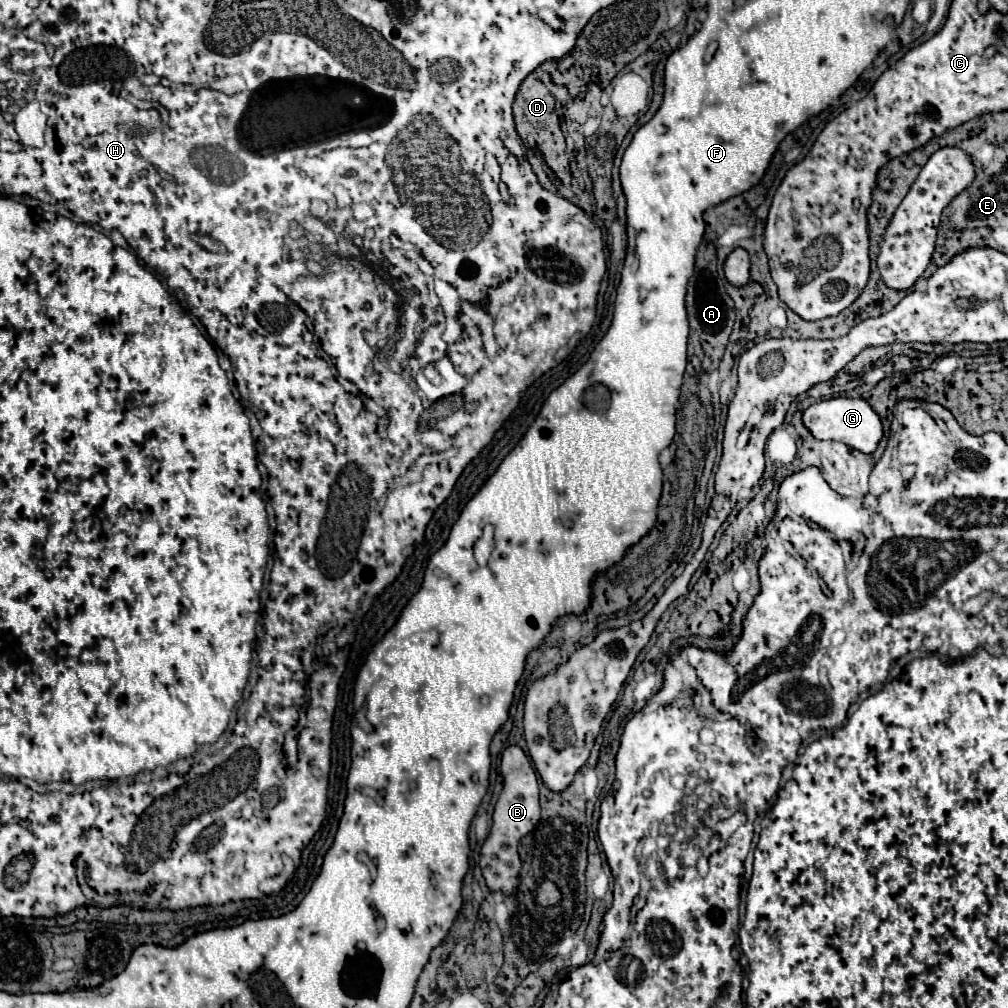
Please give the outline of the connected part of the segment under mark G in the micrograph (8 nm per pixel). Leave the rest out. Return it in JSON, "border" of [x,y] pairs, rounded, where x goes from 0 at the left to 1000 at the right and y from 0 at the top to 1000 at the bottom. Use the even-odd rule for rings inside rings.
{"border":[[[823,395],[798,407],[798,423],[812,437],[831,437],[857,450],[865,450],[877,433],[877,423],[869,407],[857,395]]]}

